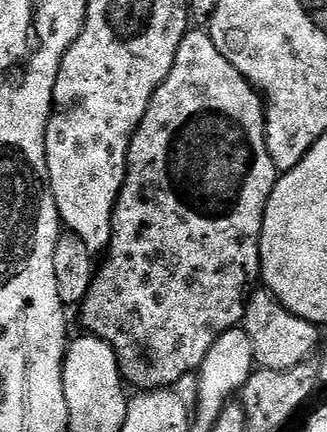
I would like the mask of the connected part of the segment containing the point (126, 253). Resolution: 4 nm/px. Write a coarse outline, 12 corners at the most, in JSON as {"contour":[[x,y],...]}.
{"contour":[[189,29],[128,146],[83,330],[136,389],[239,328],[278,172]]}

